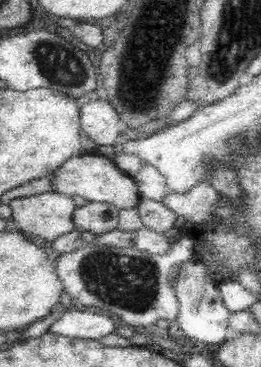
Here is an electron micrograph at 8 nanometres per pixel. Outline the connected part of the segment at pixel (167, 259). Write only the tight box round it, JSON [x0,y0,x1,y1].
[55,234,195,346]

